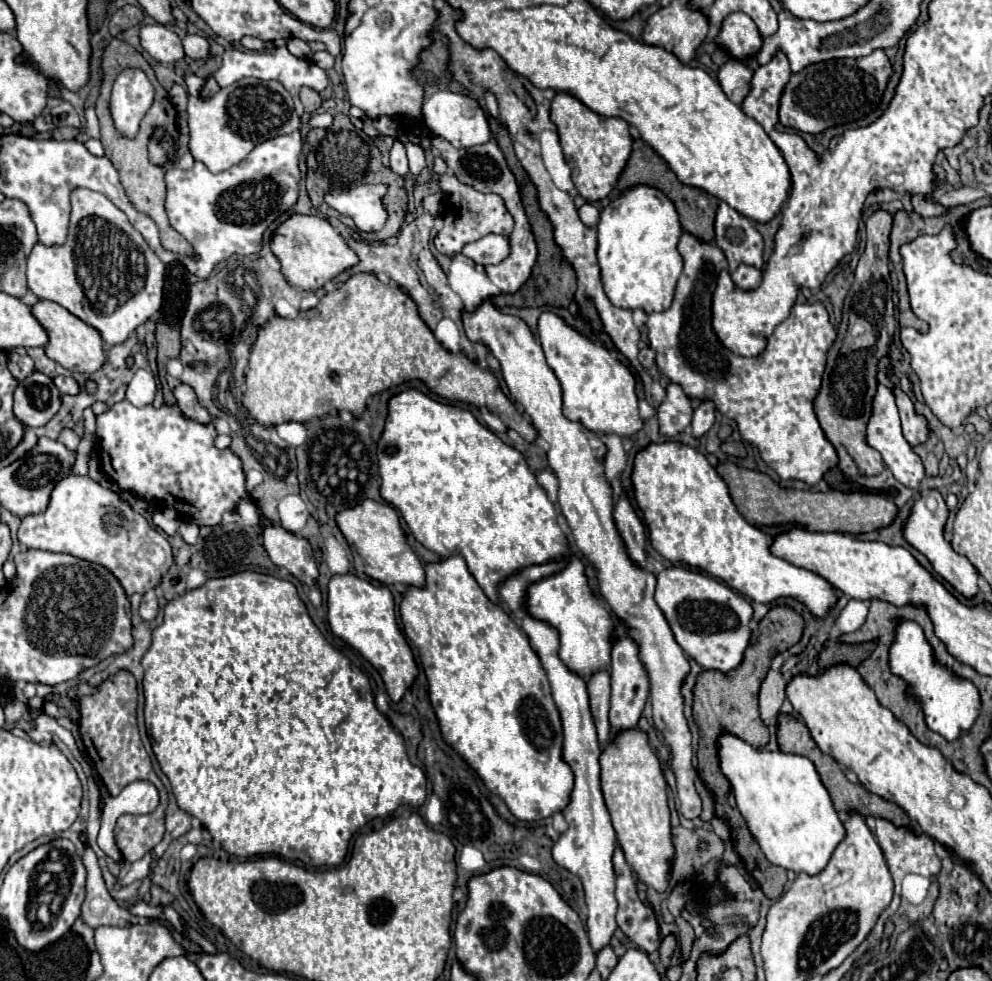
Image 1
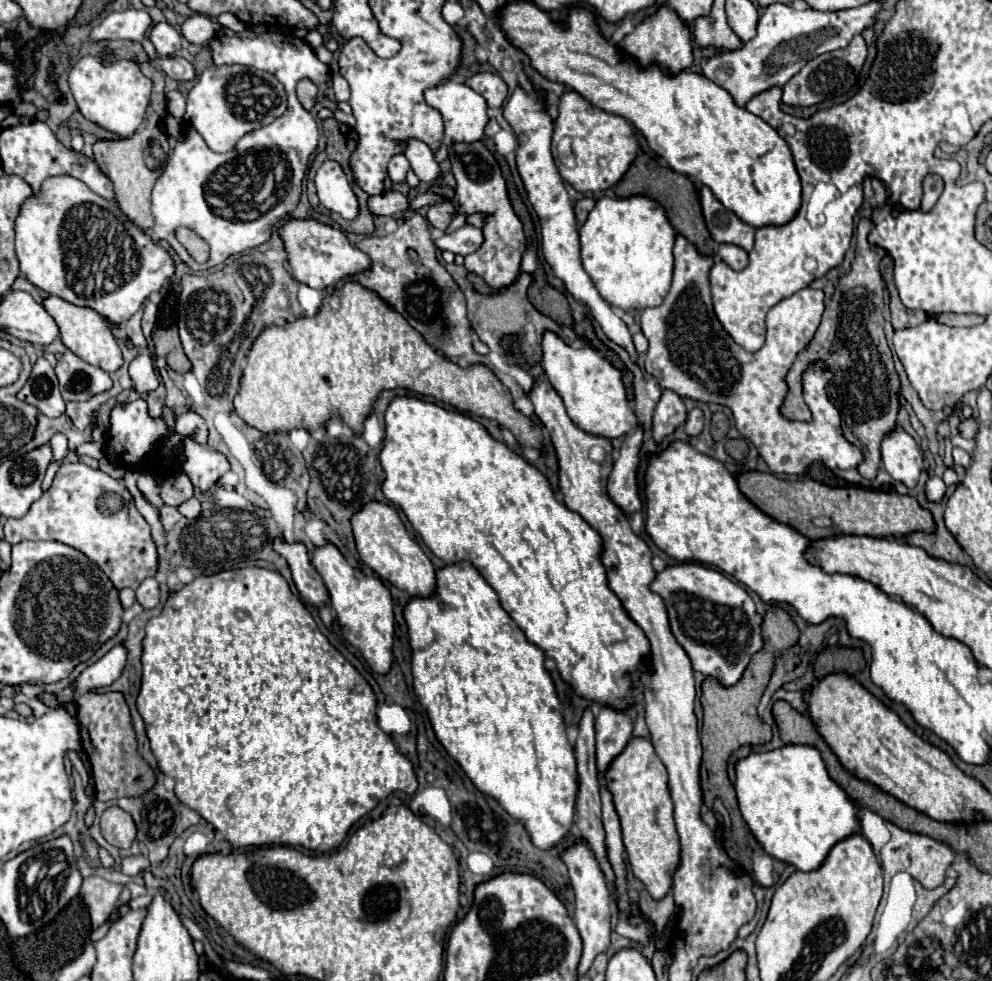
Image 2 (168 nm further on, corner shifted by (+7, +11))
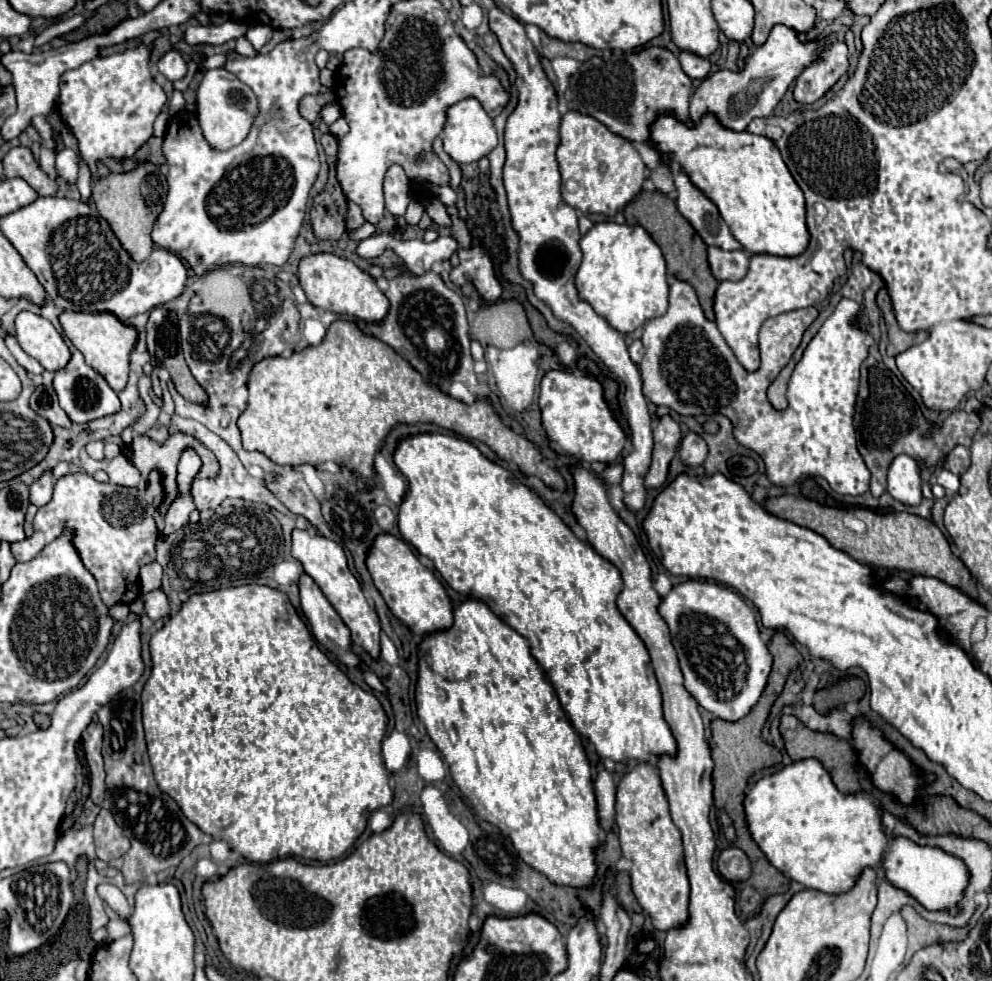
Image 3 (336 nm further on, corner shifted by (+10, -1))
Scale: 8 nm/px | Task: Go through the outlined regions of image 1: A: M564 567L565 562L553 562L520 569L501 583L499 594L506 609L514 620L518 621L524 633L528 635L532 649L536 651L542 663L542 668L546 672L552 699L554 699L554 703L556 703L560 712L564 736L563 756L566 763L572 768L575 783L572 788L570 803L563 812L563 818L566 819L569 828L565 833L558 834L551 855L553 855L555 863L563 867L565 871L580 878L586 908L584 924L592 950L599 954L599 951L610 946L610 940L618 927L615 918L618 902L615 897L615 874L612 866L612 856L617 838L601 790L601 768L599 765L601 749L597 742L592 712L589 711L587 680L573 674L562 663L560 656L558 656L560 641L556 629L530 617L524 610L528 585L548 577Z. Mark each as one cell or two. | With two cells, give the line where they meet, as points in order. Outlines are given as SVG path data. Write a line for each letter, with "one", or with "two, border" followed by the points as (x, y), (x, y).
A: one

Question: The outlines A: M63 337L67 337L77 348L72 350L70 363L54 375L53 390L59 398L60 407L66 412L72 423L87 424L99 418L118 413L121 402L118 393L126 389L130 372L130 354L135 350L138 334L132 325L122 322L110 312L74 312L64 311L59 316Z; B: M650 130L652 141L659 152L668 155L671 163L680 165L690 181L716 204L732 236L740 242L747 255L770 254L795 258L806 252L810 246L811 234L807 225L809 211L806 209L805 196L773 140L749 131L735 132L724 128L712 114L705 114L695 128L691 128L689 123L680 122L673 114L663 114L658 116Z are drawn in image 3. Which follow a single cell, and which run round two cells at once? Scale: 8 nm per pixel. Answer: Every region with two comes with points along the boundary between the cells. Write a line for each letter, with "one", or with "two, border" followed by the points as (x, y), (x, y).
A: two, border (77, 350), (84, 360), (117, 393)
B: one

